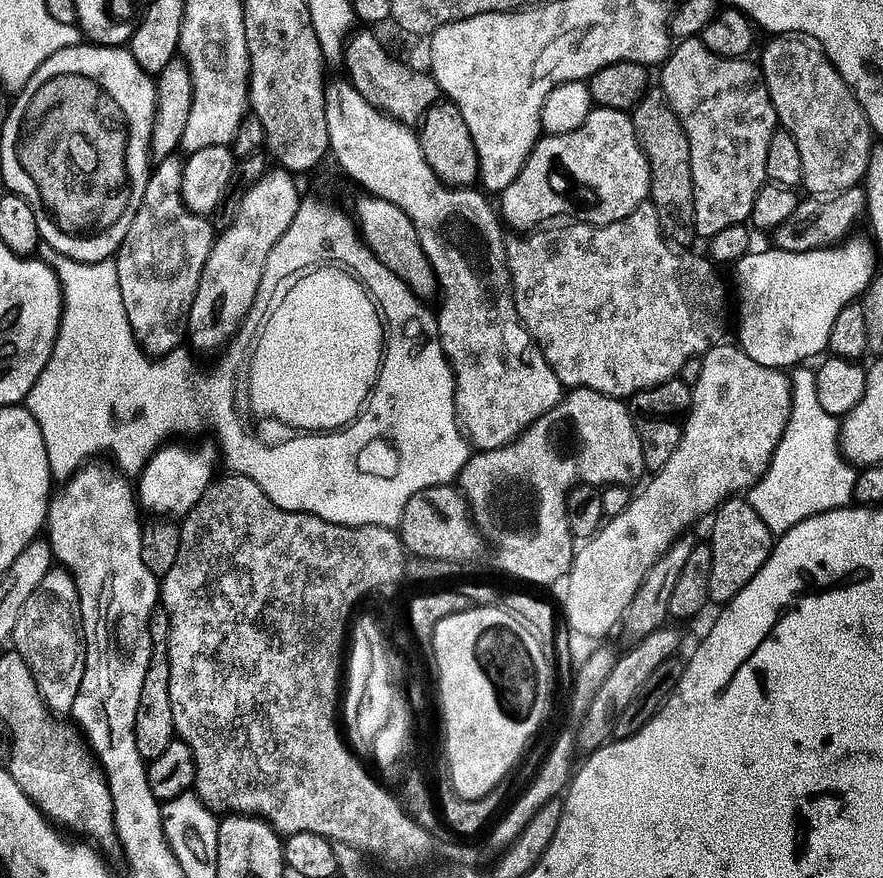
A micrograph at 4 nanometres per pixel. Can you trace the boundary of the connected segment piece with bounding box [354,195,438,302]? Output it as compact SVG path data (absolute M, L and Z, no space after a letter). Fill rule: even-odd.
M365 195L363 199L356 204L354 220L364 243L376 255L378 262L390 270L390 274L398 274L398 278L402 278L402 282L406 282L406 286L410 286L410 290L421 300L431 301L431 296L435 297L438 292L436 275L426 258L426 250L422 250L414 222L398 206L379 200L377 196Z

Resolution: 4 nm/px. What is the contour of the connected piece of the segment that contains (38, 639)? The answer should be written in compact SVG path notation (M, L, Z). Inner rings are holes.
M53 567L27 600L12 637L13 649L22 656L53 714L71 715L88 672L86 647L78 619L77 586L69 571Z

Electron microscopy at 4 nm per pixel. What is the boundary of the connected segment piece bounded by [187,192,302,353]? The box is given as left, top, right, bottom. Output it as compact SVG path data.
M248 192L241 198L232 225L217 235L210 258L206 258L206 270L202 270L202 282L198 282L198 294L190 310L187 339L198 351L219 353L239 334L254 298L258 298L270 250L278 246L282 234L298 218L301 203L302 196L296 192Z

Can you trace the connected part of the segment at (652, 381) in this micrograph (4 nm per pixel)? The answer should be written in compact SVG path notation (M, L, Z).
M652 202L634 210L622 222L614 222L610 226L599 228L593 224L572 222L564 227L568 228L548 226L543 230L533 231L531 235L521 235L519 239L524 243L524 313L521 314L520 321L524 323L537 346L544 351L546 362L565 389L589 388L598 394L627 401L640 392L650 391L669 380L677 379L691 359L703 357L721 339L719 336L724 328L724 315L728 312L728 288L724 285L723 278L716 273L719 272L717 265L707 258L699 260L698 257L691 256L691 251L677 250L673 247L664 235L659 215Z

